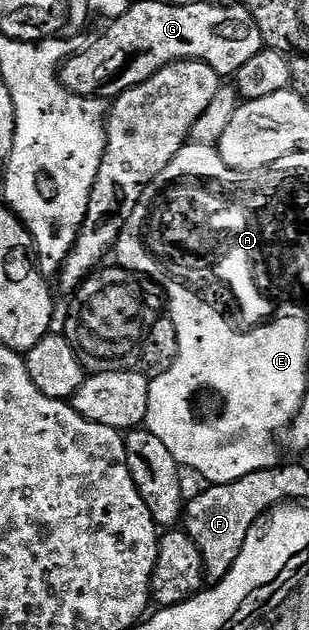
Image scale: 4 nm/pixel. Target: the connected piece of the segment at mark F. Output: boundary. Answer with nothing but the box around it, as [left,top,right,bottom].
[183,483,257,577]

